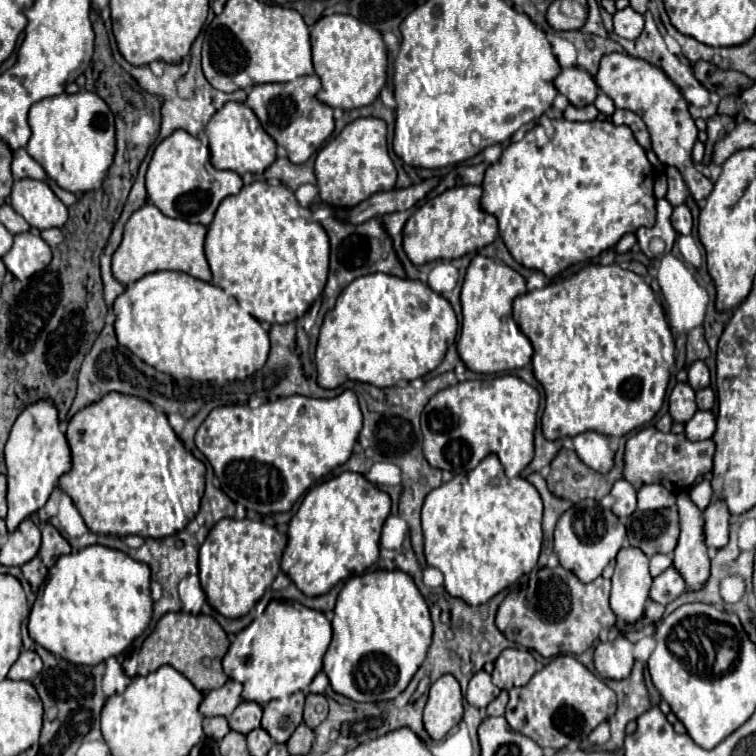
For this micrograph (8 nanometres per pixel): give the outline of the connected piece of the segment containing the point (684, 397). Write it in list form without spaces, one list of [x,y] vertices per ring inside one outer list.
[[[676,384],[676,388],[670,394],[670,416],[672,422],[686,424],[696,414],[696,402],[694,402],[694,390],[688,384]]]

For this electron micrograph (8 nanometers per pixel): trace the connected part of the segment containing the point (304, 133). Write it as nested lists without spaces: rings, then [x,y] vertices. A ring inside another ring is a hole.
[[[310,74],[286,84],[258,84],[248,92],[246,104],[254,110],[260,124],[276,140],[276,144],[286,148],[288,158],[294,164],[306,162],[314,152],[322,148],[322,144],[334,132],[332,108],[316,98],[318,90],[320,78],[316,74]]]

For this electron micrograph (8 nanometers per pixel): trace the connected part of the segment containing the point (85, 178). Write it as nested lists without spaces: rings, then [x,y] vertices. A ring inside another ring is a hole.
[[[94,92],[60,94],[44,98],[30,108],[32,128],[28,154],[46,170],[46,174],[68,192],[88,192],[100,188],[116,150],[114,114]]]

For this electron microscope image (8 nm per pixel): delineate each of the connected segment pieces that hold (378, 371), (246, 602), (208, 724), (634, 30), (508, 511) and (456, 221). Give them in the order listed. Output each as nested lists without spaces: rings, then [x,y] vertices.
[[[384,272],[360,276],[340,292],[336,306],[324,316],[316,348],[318,384],[322,388],[338,388],[346,380],[358,380],[386,388],[394,386],[398,380],[422,378],[440,364],[448,346],[454,342],[456,332],[458,318],[452,304],[438,292],[432,292],[428,284]]]
[[[220,520],[200,548],[200,584],[212,608],[226,618],[240,618],[264,596],[280,572],[280,556],[286,548],[286,534],[260,520]]]
[[[222,716],[204,718],[204,732],[206,732],[206,736],[212,738],[212,740],[222,740],[222,738],[230,732],[228,720],[222,718]]]
[[[624,8],[614,14],[614,32],[618,36],[634,40],[640,36],[642,28],[644,28],[644,16],[634,12],[632,8]]]
[[[490,454],[486,456],[474,470],[470,472],[464,472],[464,474],[456,474],[450,482],[442,484],[440,488],[434,488],[426,500],[424,500],[424,506],[422,506],[422,530],[424,530],[424,554],[426,554],[426,562],[428,566],[434,566],[438,568],[442,574],[444,574],[444,588],[448,590],[450,596],[456,596],[456,598],[462,598],[466,604],[470,606],[478,606],[478,604],[484,604],[488,602],[492,596],[496,596],[498,592],[502,592],[504,588],[508,588],[510,584],[514,584],[520,576],[528,574],[536,562],[538,562],[538,554],[540,554],[540,546],[542,546],[542,500],[540,500],[540,494],[536,492],[536,488],[532,488],[532,484],[528,484],[526,478],[522,476],[516,476],[516,478],[508,478],[504,474],[504,468],[498,460],[496,454]]]
[[[458,186],[416,208],[404,226],[404,252],[412,264],[418,266],[432,260],[454,260],[488,246],[498,236],[498,220],[482,210],[480,196],[480,186]]]

